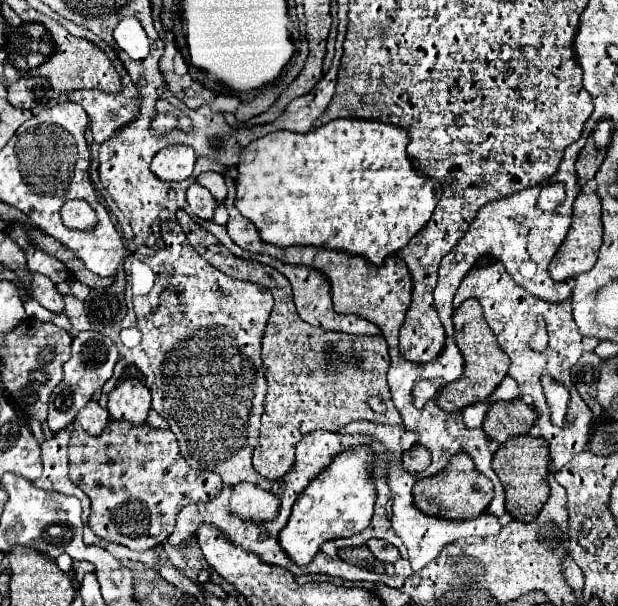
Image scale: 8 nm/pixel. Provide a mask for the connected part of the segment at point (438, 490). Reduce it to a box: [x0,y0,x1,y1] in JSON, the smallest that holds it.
[412,452,494,520]

